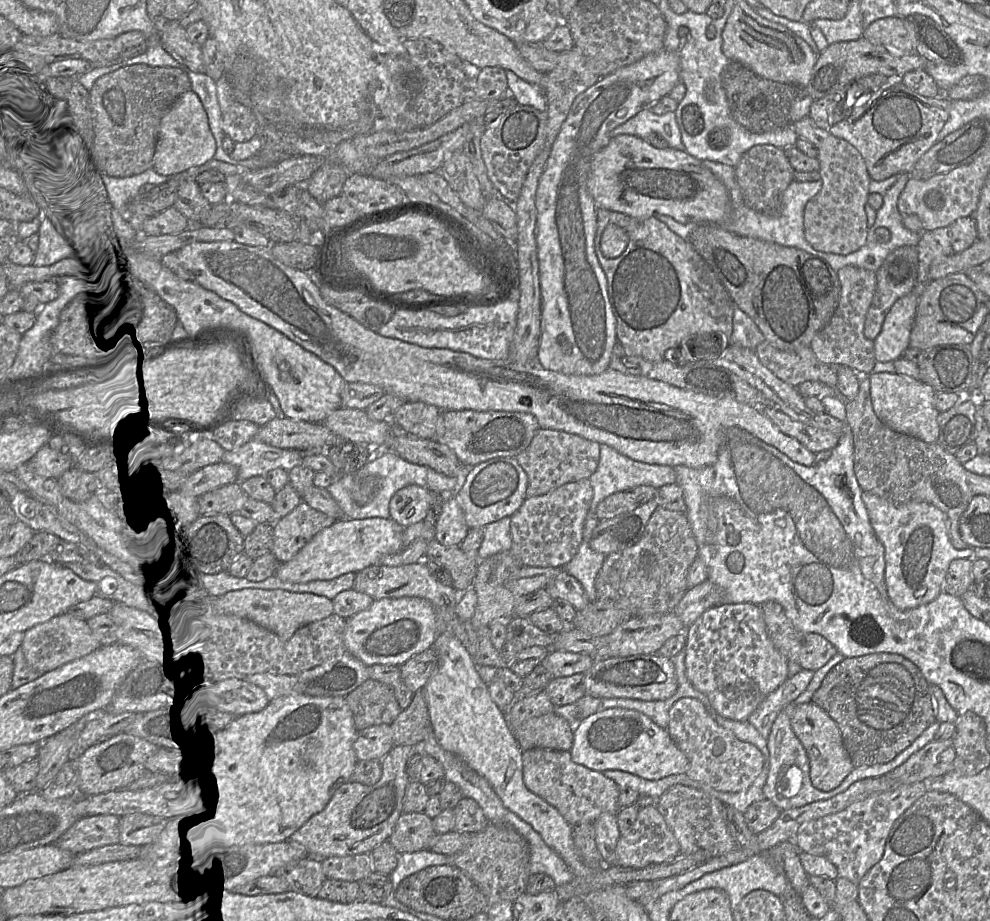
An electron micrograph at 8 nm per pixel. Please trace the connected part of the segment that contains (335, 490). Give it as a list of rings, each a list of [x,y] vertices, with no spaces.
[[[390,450],[378,451],[374,454],[369,462],[362,468],[362,472],[376,476],[380,481],[380,488],[376,496],[371,502],[364,506],[358,506],[350,498],[346,488],[340,481],[333,481],[332,484],[327,488],[328,492],[338,503],[343,518],[347,519],[367,519],[367,518],[390,518],[389,504],[391,498],[400,489],[407,485],[415,484],[418,486],[426,487],[431,492],[435,492],[444,498],[447,494],[454,494],[460,485],[460,480],[457,477],[447,476],[445,474],[439,473],[432,468],[426,467],[424,465],[418,465],[411,463]]]

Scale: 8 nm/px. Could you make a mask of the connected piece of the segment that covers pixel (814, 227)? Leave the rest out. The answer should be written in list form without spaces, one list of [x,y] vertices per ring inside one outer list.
[[[806,116],[793,124],[798,138],[812,143],[817,149],[818,173],[821,190],[811,198],[804,209],[804,234],[806,241],[817,251],[847,255],[865,244],[867,221],[864,206],[867,202],[869,183],[865,162],[860,153],[849,142],[818,128]]]

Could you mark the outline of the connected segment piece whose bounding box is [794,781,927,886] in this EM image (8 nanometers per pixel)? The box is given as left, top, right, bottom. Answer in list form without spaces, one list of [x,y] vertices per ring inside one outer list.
[[[925,781],[901,786],[855,802],[846,809],[804,823],[794,839],[801,852],[822,856],[838,869],[838,877],[858,886],[864,875],[882,857],[887,836],[894,822],[926,793]]]

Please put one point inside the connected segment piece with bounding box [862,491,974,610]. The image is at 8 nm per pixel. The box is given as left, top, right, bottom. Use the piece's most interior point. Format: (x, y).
(917, 548)

